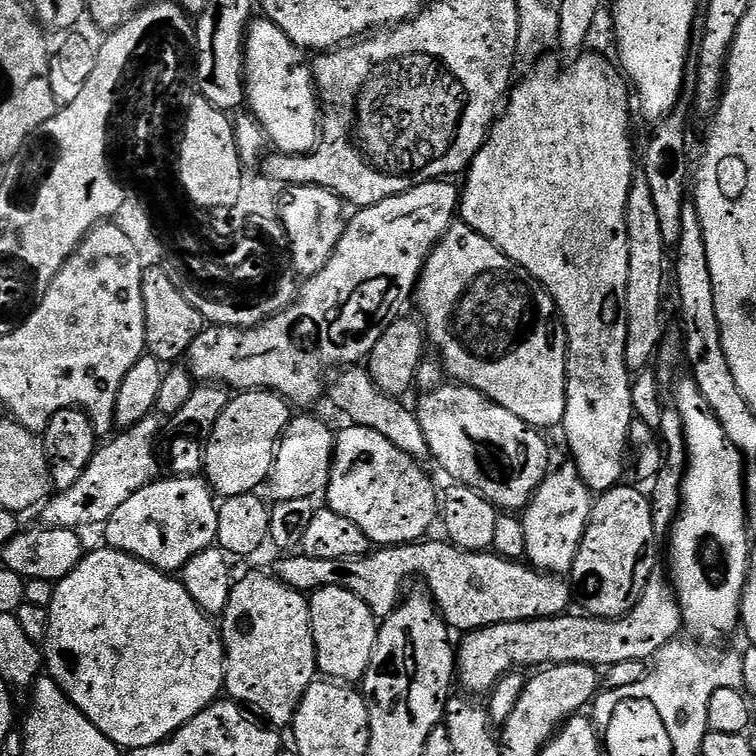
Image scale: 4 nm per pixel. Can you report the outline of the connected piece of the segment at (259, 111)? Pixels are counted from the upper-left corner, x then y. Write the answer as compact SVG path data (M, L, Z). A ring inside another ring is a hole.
M256 18L248 25L246 39L244 41L244 90L246 93L246 108L251 116L264 127L264 135L270 141L277 153L285 156L306 156L309 152L316 151L316 145L320 142L320 122L322 119L322 105L318 99L316 90L316 81L312 78L312 65L306 59L304 61L305 53L293 42L284 31L282 31L276 23L267 18Z

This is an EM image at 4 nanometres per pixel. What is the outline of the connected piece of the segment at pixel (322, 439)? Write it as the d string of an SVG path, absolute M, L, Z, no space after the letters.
M293 415L280 435L280 442L276 445L276 457L272 463L272 469L266 481L266 488L272 491L272 500L293 500L294 498L306 498L312 500L316 495L323 493L328 487L328 479L332 473L332 453L336 451L336 438L333 429L328 429L316 416Z

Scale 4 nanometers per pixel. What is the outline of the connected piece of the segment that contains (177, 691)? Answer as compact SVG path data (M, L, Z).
M100 546L97 552L89 551L66 578L55 581L54 598L48 610L48 636L42 645L42 660L46 665L47 675L61 688L82 715L89 720L110 742L114 742L122 750L134 748L149 748L161 744L169 736L181 728L190 718L202 714L211 704L221 699L224 692L224 641L220 638L220 629L214 623L213 617L206 615L190 598L183 579L175 575L159 572L154 566L134 558L128 552L119 552L117 548Z

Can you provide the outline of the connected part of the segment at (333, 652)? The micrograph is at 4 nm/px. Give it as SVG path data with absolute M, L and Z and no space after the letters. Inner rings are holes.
M338 586L311 593L310 603L317 669L329 680L349 686L359 685L370 666L376 645L378 621L375 614L370 606L366 606L366 602L362 602L362 598L354 598L350 590L342 590Z

